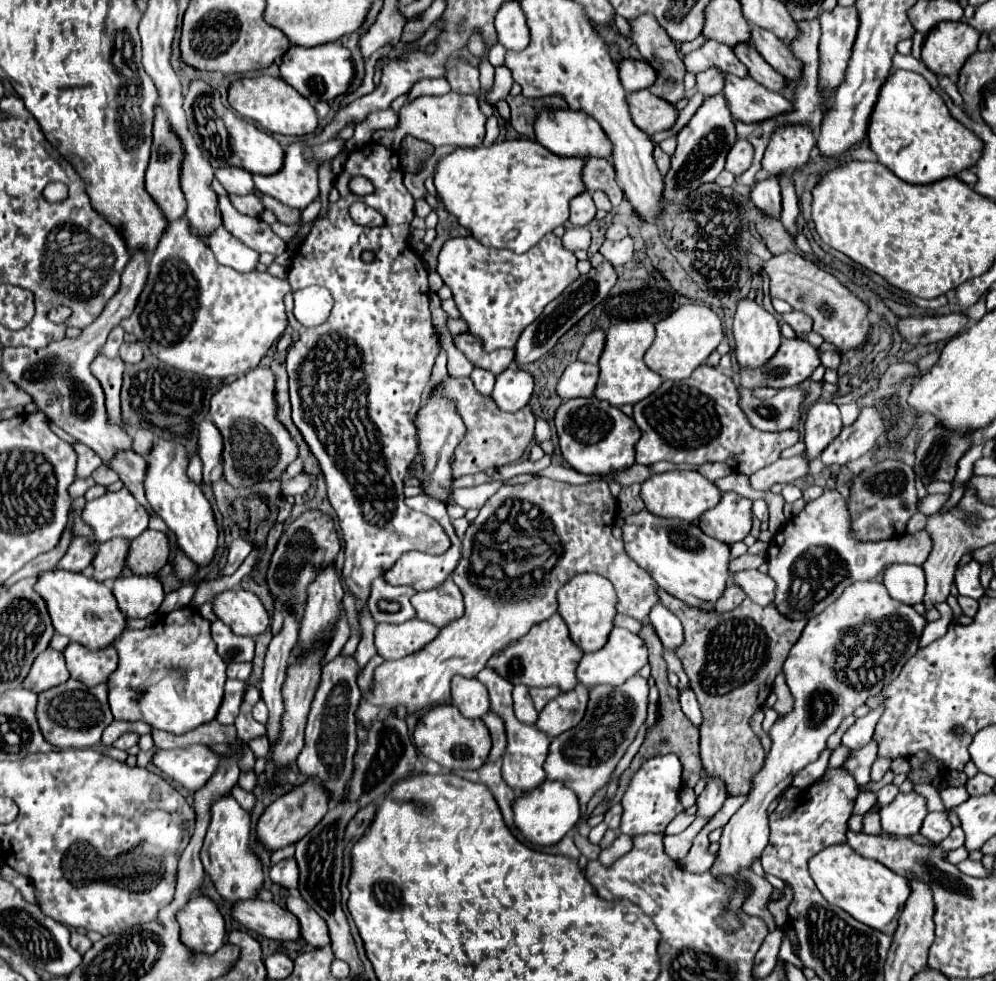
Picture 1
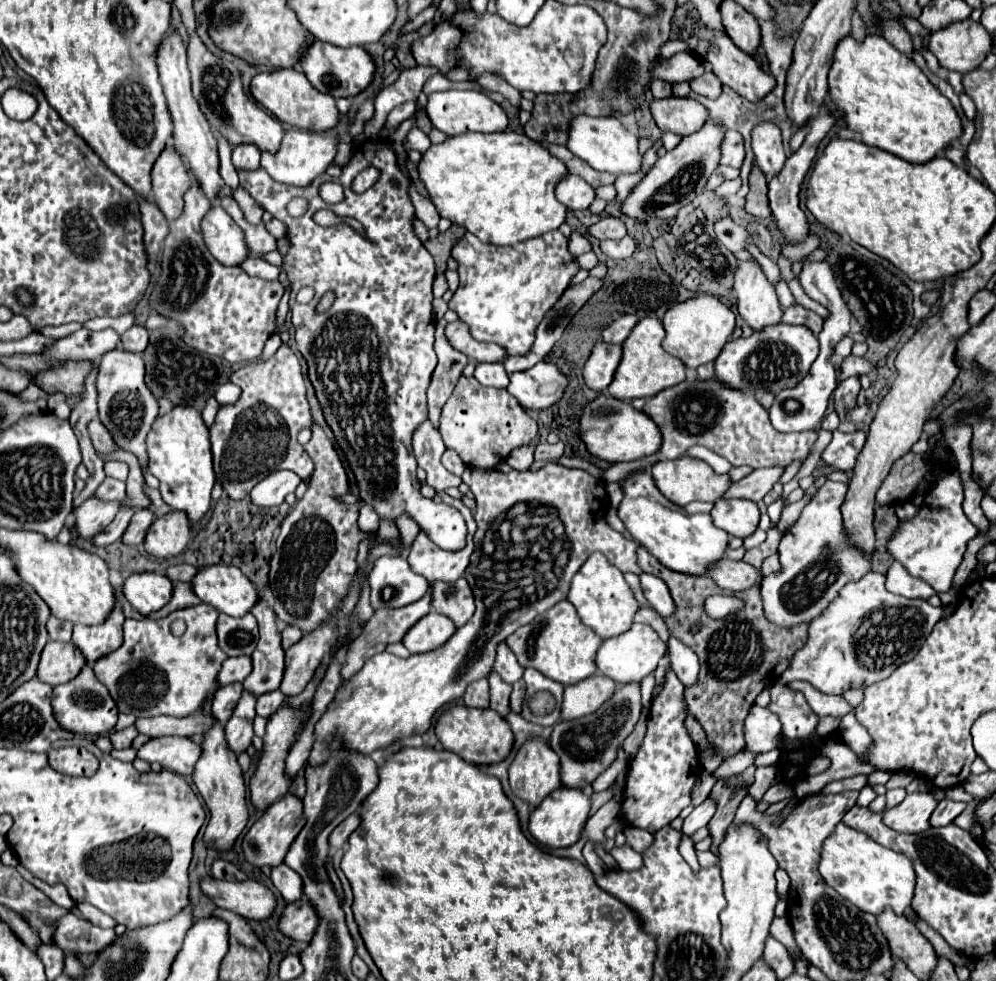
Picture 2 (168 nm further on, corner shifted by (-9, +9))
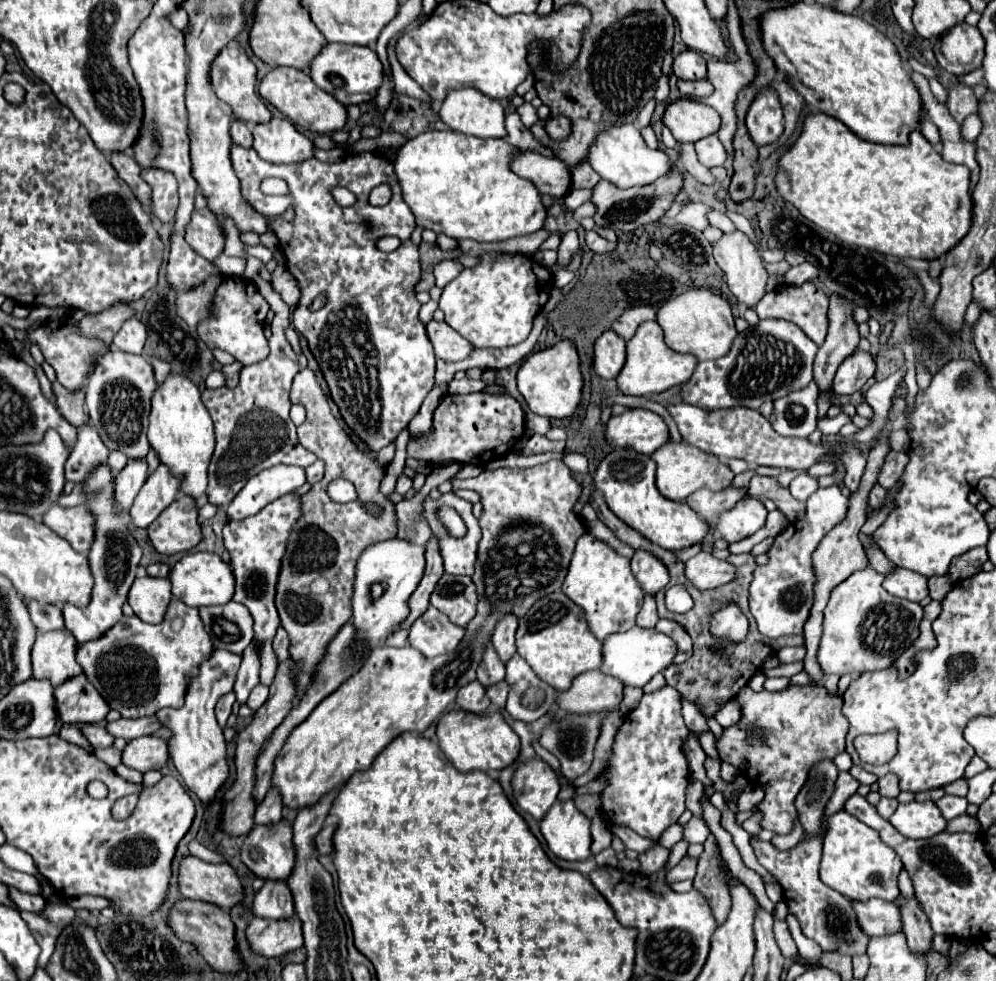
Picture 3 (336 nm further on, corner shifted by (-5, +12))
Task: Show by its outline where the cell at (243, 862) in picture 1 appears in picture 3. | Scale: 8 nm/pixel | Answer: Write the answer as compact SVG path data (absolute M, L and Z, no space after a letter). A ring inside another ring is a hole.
M215 649L211 659L205 661L199 669L199 675L191 679L185 705L181 709L161 709L157 717L167 723L167 727L173 731L173 737L169 739L171 747L171 761L177 767L179 775L183 777L185 785L205 803L211 805L217 797L217 791L225 785L229 779L229 763L227 763L227 741L223 737L223 729L219 727L215 719L215 703L221 695L229 693L235 683L235 675L241 663L241 655Z

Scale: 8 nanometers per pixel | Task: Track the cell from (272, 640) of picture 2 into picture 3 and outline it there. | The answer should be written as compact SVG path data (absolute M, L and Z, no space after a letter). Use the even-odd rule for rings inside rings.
M285 495L277 501L269 503L257 515L247 517L243 521L229 521L223 529L225 547L231 555L231 569L235 575L235 595L233 599L245 605L255 621L255 645L259 647L261 659L261 683L271 685L277 669L277 655L273 651L273 637L279 627L279 615L273 605L273 593L277 583L277 569L281 565L281 557L285 551L285 541L289 537L289 529L293 527L299 511L299 495Z

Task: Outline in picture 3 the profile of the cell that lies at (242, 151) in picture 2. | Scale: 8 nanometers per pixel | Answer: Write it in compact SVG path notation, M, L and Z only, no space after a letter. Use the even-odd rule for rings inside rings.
M233 121L231 123L231 139L235 145L241 145L245 149L253 147L253 135L251 135L251 127L241 123L241 121Z

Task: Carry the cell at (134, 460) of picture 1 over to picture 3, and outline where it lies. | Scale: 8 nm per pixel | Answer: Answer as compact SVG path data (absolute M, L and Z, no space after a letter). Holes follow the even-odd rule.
M59 381L53 383L53 391L57 397L57 407L61 415L73 425L73 427L83 427L89 421L89 415L85 411L83 399L75 397L71 391L67 391Z

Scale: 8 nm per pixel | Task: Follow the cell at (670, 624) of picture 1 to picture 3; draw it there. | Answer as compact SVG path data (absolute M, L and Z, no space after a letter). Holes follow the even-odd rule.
M635 551L635 557L631 559L631 571L645 595L657 595L669 583L665 565L645 551Z

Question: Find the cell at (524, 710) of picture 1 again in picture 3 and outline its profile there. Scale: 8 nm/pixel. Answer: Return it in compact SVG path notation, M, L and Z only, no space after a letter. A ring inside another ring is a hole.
M501 681L501 683L497 683L497 685L493 685L493 687L487 689L487 697L489 697L491 703L497 705L499 709L505 707L505 703L507 703L507 693L509 693L509 685L507 685L505 681Z

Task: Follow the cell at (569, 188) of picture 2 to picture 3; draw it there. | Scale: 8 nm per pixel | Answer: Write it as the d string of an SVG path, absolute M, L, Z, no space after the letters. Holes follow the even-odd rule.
M521 151L515 159L515 173L533 181L543 195L563 199L571 189L571 173L557 157L541 157L537 153Z

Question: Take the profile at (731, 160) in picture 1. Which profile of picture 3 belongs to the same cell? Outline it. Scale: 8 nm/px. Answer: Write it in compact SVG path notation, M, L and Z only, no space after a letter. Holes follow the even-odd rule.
M713 133L709 137L703 137L701 141L695 143L695 151L699 161L705 167L715 167L715 165L723 165L727 159L727 151L723 147L723 143L719 141L719 137Z

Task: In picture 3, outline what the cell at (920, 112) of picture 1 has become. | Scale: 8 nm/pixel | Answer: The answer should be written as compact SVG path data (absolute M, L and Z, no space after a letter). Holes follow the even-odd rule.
M797 3L789 9L777 9L775 13L765 13L765 17L761 17L761 33L763 33L763 45L769 47L769 55L775 59L775 65L779 71L785 73L785 77L791 81L791 85L799 91L799 95L805 99L805 103L809 105L809 109L817 111L817 113L825 113L829 117L839 119L841 123L845 123L857 137L871 141L871 143L881 143L881 145L907 145L909 143L909 135L911 131L919 131L921 127L921 113L923 113L923 101L921 101L921 93L915 87L915 83L911 81L909 71L905 71L905 67L901 65L901 55L897 51L897 47L893 45L893 41L883 35L875 25L867 23L865 19L861 19L859 15L845 15L845 13L837 13L833 9L829 9L827 5L819 5L819 3Z

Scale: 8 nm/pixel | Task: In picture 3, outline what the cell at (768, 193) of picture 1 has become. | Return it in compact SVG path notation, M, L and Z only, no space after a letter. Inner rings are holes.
M767 89L755 97L747 111L747 131L757 147L779 141L783 133L783 113L775 91Z

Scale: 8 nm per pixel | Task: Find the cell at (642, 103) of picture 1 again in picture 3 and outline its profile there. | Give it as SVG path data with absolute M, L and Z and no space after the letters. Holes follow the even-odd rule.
M677 99L667 105L663 113L663 125L673 133L679 143L693 139L691 143L715 133L719 129L719 113L709 105L691 99Z

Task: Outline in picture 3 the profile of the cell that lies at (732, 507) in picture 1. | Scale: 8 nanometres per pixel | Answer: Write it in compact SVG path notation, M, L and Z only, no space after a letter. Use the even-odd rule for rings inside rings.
M745 497L717 517L717 535L725 541L741 541L765 525L767 509L759 499Z

